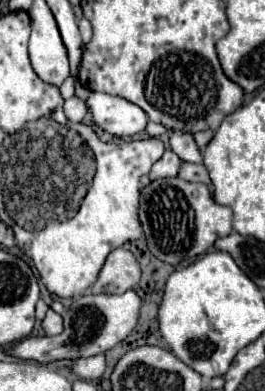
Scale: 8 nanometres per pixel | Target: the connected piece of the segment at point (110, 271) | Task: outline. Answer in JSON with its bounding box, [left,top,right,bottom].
[92,247,140,293]

